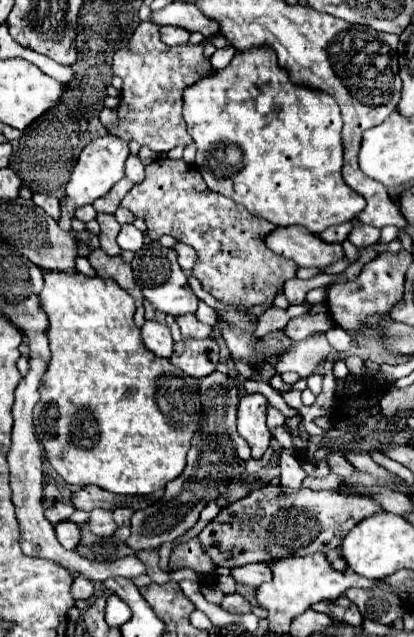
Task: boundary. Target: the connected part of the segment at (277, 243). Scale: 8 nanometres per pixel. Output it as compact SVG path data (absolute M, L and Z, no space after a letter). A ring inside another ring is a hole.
M279 226L265 242L271 250L295 260L303 268L327 268L345 256L341 244L321 242L321 238L309 234L305 226Z

